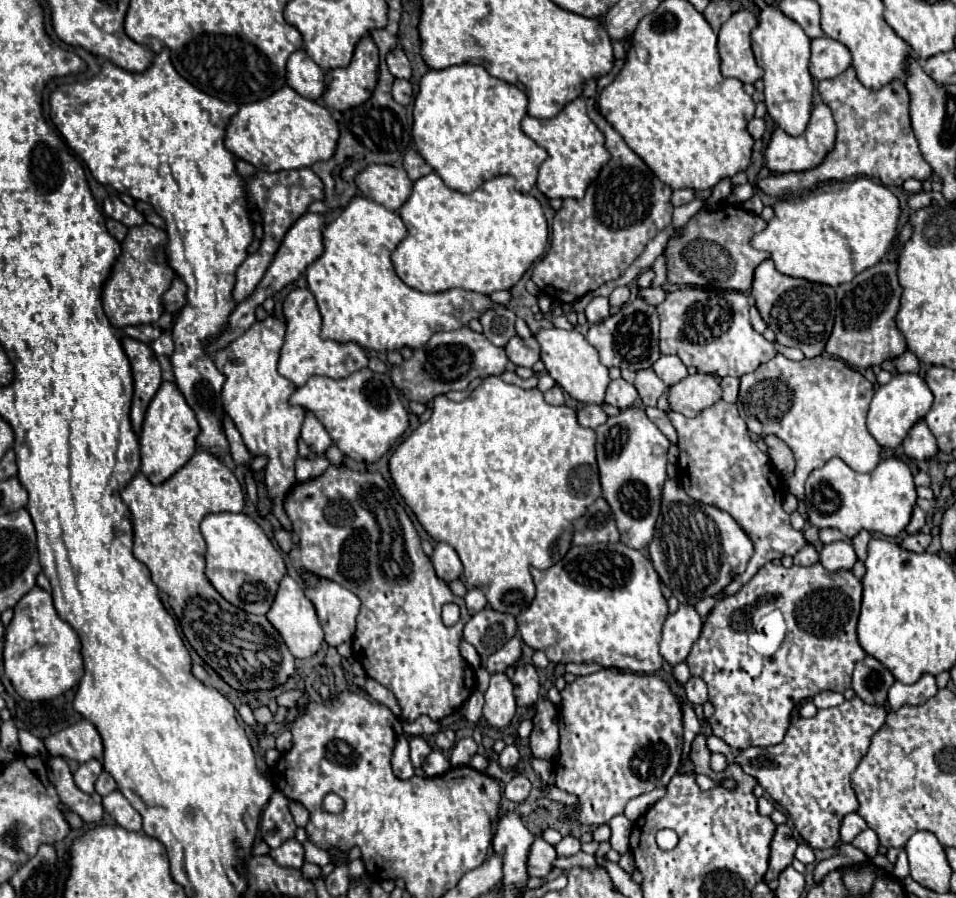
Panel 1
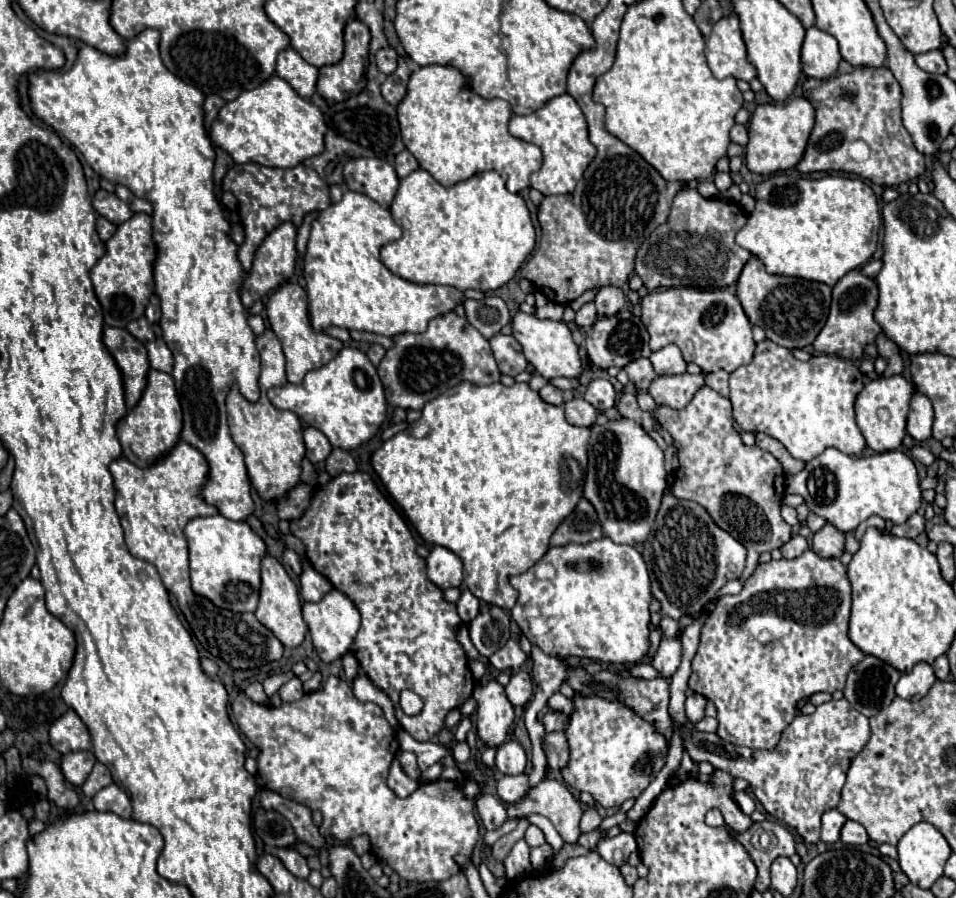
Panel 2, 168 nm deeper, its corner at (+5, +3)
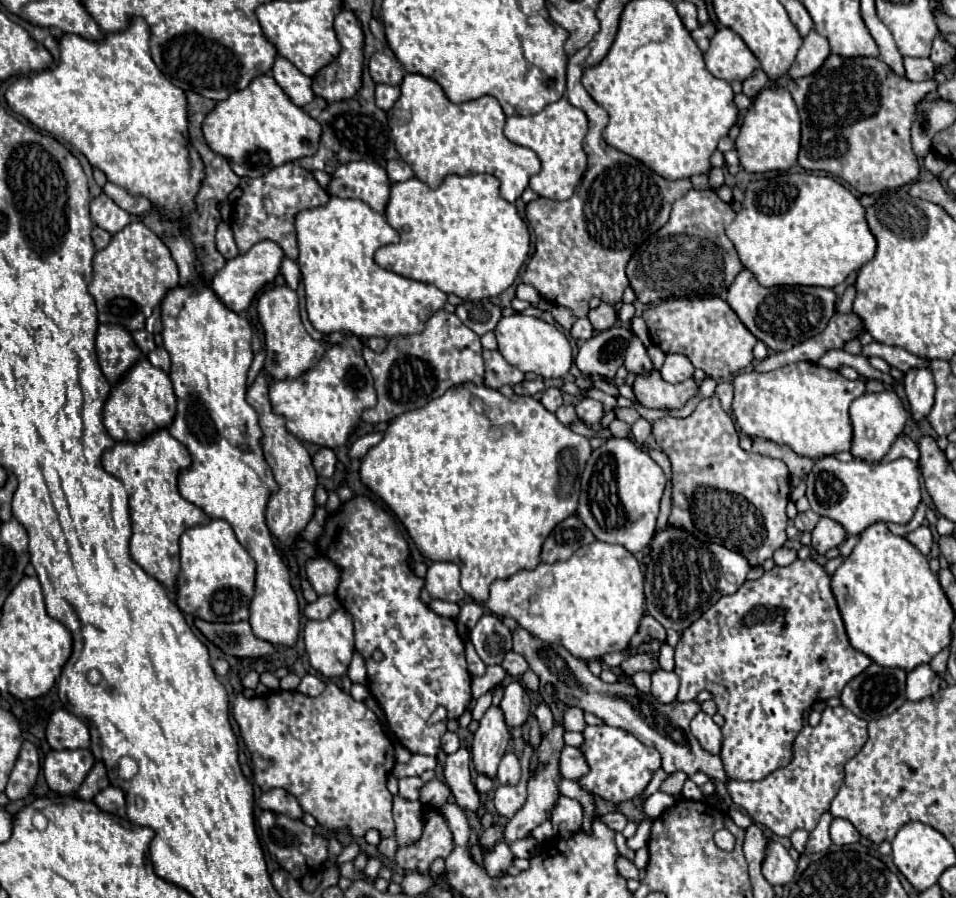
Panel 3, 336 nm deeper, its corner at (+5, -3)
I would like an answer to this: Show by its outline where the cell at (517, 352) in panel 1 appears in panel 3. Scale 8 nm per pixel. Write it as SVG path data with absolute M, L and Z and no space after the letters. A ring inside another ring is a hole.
M483 350L485 360L485 386L489 388L501 388L503 384L515 386L525 380L523 372L517 370L517 366L509 366L499 350Z

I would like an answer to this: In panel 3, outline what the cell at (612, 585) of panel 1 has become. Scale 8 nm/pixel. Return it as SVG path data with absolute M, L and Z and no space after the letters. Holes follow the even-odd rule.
M599 540L581 546L565 562L539 564L533 572L523 570L507 580L495 580L487 600L487 608L493 614L515 618L521 628L533 634L533 638L559 644L585 662L599 660L615 650L625 650L645 614L643 606L641 564L623 546Z

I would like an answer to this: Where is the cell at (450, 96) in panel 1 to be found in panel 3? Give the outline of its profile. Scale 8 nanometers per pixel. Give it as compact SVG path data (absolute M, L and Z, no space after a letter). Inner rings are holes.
M405 74L403 82L401 82L401 96L393 104L393 108L387 112L387 116L389 116L389 128L391 128L391 134L395 140L395 148L401 156L401 160L411 164L415 176L419 180L427 182L431 188L441 186L445 176L451 176L451 174L467 176L467 174L487 172L487 174L493 174L499 178L501 196L507 202L515 202L523 194L523 190L529 186L531 174L537 174L541 170L541 162L533 150L517 146L505 138L505 134L503 134L505 114L499 104L457 106L447 100L443 88L437 82L433 82L431 78L425 78L421 74Z

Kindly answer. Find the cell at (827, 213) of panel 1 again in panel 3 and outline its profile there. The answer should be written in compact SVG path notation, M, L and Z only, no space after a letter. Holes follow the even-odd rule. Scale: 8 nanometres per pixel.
M779 172L773 178L763 178L763 180L753 180L749 182L747 190L745 190L745 200L743 200L743 210L737 214L737 218L731 222L731 226L727 228L727 236L731 238L731 242L737 248L737 254L743 262L743 266L747 270L751 270L761 286L825 286L825 288L835 288L837 284L843 284L845 278L851 272L857 272L863 264L867 264L877 250L877 240L873 236L873 232L869 230L867 218L865 218L865 208L861 204L861 200L847 190L845 186L841 186L837 180L833 180L831 176L811 176L807 172Z

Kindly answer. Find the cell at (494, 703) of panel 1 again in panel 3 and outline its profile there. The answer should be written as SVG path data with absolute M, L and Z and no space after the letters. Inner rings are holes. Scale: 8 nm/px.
M491 706L479 722L477 732L473 734L473 764L479 774L487 774L495 778L501 756L507 750L511 740L509 726L505 722L505 714L499 706Z

